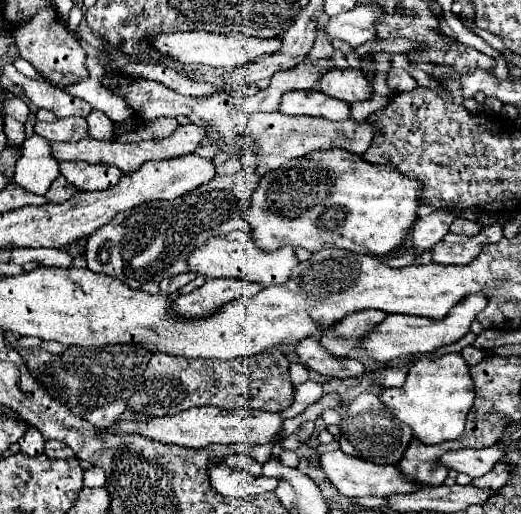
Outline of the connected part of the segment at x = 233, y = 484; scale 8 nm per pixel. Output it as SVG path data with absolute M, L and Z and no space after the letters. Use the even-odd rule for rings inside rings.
M209 467L211 487L225 497L249 497L265 491L273 491L277 487L277 479L269 477L253 477L245 471L233 471L231 467Z

